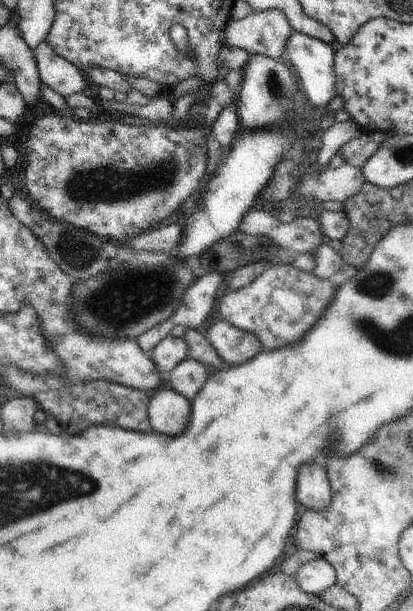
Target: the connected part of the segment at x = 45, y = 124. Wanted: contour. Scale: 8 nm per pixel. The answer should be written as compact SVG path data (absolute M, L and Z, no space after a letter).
M226 79L217 80L211 86L205 115L207 124L203 130L186 126L186 130L177 131L166 128L165 122L155 126L146 121L130 124L114 118L99 123L80 122L70 113L38 119L30 128L24 150L25 195L36 201L40 210L53 220L80 227L115 243L126 243L172 219L184 200L196 192L206 174L205 136L216 117L230 106L233 96L234 91Z

